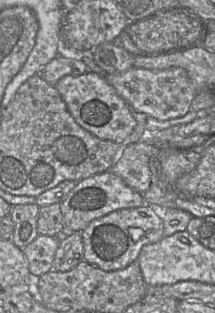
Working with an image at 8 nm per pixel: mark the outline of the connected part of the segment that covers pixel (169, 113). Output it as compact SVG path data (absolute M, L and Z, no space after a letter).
M134 66L122 73L105 74L106 81L131 109L159 120L169 120L188 113L196 95L187 71L181 67L148 70Z

